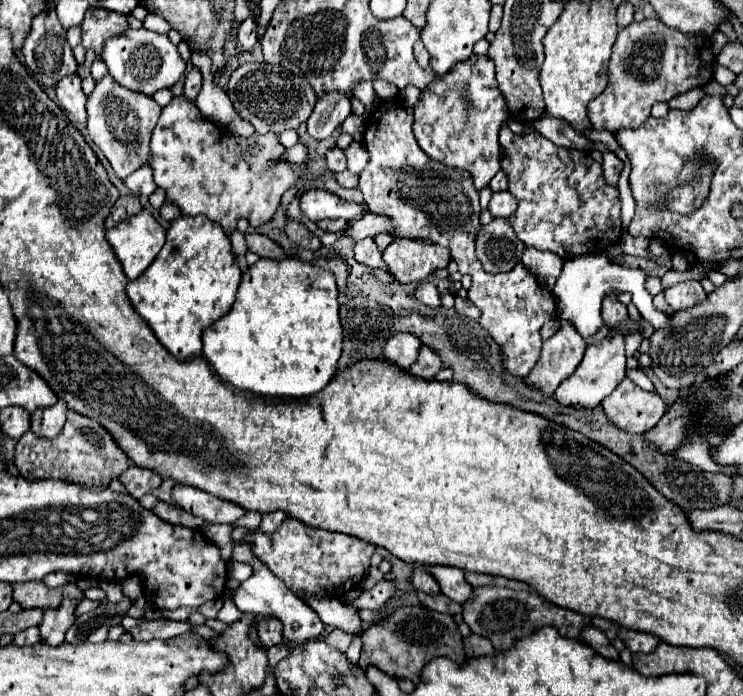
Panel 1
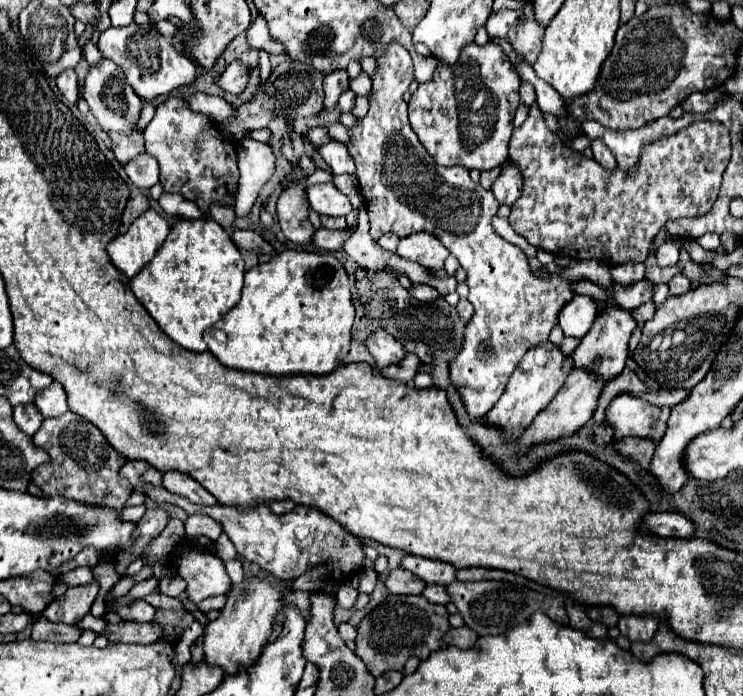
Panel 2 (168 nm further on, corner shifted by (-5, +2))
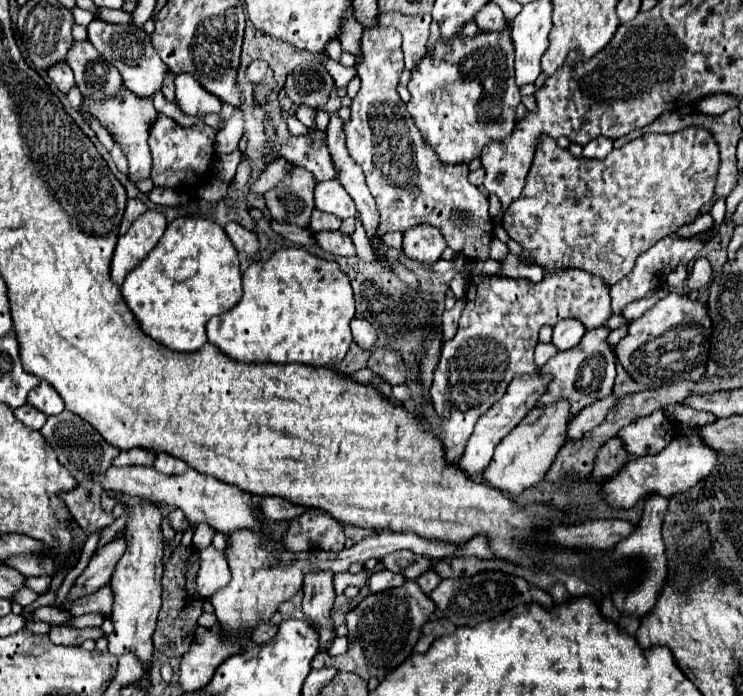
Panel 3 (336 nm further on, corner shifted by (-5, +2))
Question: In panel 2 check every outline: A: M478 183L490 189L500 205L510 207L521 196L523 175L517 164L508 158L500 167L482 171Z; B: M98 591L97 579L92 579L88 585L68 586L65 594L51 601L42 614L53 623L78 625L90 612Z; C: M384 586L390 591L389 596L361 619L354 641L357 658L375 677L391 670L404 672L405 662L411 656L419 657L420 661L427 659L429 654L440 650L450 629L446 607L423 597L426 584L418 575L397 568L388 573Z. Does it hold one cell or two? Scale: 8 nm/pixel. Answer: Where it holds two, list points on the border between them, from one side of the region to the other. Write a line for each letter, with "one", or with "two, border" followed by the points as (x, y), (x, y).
A: two, border (500, 166), (500, 171), (490, 185), (490, 188)
B: one
C: two, border (390, 594), (406, 594), (421, 594)

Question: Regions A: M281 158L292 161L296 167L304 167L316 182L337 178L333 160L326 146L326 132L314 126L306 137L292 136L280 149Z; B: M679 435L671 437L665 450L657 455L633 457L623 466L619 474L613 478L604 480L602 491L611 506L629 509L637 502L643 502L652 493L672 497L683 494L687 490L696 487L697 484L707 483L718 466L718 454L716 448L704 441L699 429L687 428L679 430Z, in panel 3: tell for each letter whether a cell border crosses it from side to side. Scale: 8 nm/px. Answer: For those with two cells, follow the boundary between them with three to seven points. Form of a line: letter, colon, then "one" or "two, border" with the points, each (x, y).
A: one
B: one

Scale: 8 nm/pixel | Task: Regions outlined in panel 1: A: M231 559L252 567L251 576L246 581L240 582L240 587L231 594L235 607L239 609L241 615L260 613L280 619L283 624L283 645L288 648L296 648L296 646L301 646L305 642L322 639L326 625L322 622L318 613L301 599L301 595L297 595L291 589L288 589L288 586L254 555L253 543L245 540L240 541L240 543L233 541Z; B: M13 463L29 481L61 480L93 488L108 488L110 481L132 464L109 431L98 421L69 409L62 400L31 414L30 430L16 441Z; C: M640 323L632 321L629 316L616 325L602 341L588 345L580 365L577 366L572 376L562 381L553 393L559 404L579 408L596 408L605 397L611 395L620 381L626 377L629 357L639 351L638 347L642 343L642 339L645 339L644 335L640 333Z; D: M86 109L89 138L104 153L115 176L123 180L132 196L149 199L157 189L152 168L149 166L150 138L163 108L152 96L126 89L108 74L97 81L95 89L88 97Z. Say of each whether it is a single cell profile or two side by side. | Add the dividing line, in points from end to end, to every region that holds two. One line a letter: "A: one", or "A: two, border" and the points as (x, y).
A: one
B: two, border (69, 409), (66, 412), (65, 423), (56, 436), (45, 439), (29, 431)
C: two, border (639, 332), (630, 333), (625, 338), (624, 348), (628, 358)
D: two, border (148, 165), (140, 166), (123, 180)

